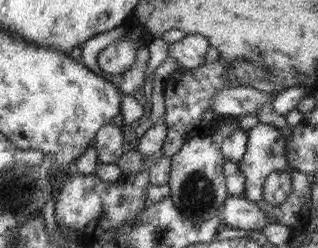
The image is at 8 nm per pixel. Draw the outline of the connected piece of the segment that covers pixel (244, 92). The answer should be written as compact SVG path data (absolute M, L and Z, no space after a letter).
M234 85L219 91L213 97L211 114L217 113L233 118L239 115L256 115L256 111L263 107L264 103L271 103L273 98L270 94L254 87Z

